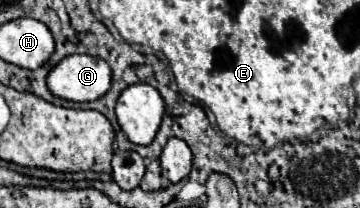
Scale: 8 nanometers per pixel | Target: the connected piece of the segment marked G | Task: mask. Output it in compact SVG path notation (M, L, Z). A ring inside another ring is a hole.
M71 54L61 60L47 76L49 90L71 102L91 102L111 88L111 68L99 56Z

